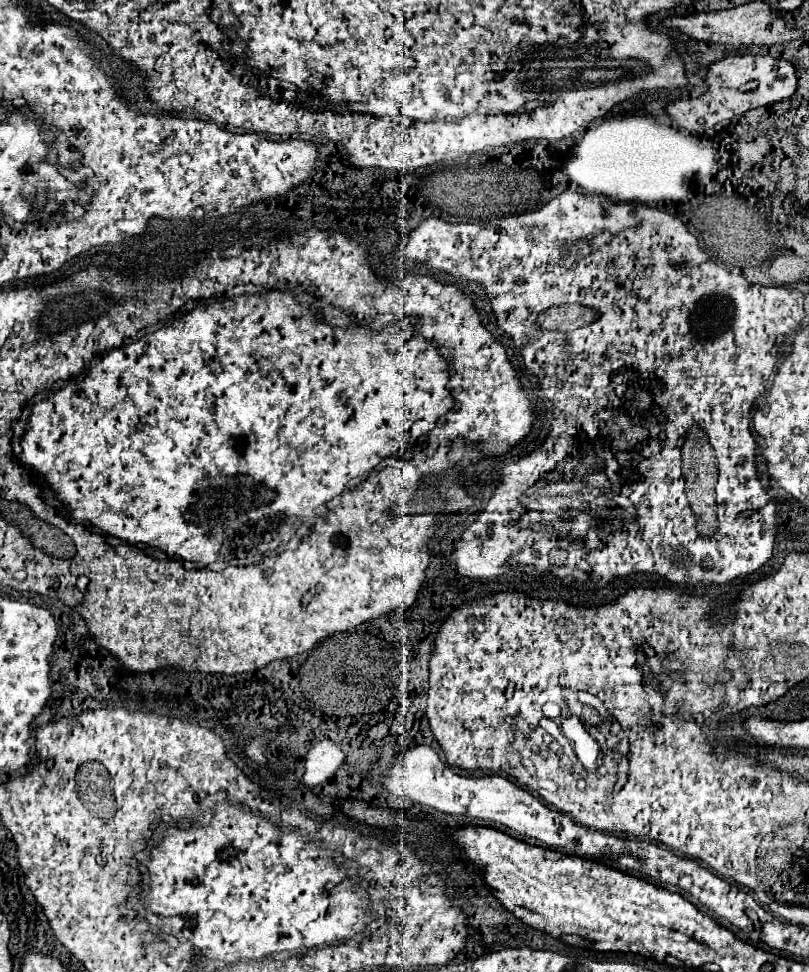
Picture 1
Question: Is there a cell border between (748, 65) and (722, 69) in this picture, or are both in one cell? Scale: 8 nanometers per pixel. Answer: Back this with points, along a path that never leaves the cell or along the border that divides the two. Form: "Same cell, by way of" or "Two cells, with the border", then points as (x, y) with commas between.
Same cell, by way of (735, 72)

